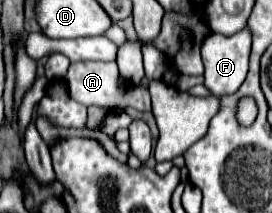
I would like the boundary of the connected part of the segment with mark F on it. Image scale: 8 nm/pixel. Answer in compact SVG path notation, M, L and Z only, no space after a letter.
M243 29L231 37L213 33L201 47L205 63L203 85L211 95L221 97L235 93L247 76L251 53L249 29Z

